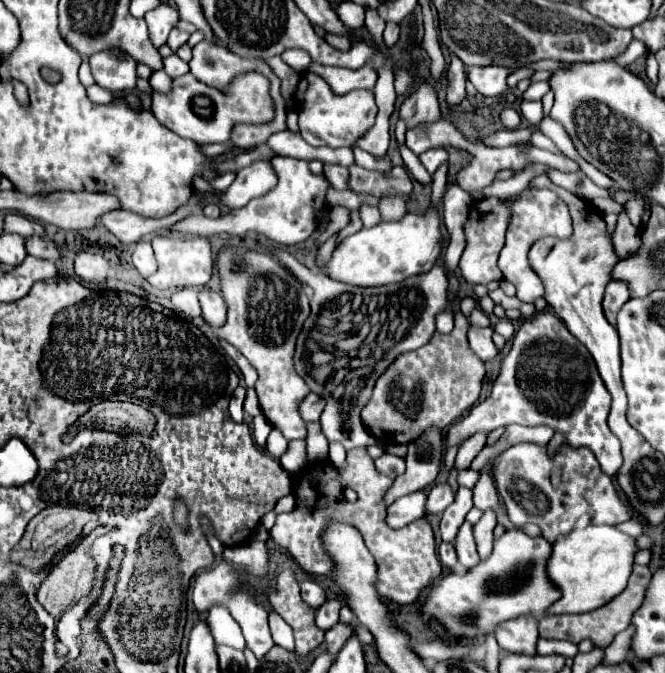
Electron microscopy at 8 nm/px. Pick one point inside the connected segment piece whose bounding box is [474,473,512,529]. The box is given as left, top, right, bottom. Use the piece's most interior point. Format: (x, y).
(485, 495)

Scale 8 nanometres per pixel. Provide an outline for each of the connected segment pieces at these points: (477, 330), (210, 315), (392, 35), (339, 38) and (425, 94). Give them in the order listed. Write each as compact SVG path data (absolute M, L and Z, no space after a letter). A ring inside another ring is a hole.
M470 323L468 327L468 345L482 361L492 361L498 353L498 349L492 343L492 329L490 327L476 327Z
M202 289L198 295L200 295L202 317L204 317L214 329L218 329L218 327L226 321L226 303L224 303L222 295L216 293L216 291L208 291L208 289Z
M386 25L386 29L384 29L384 43L388 47L392 47L392 45L396 45L400 41L400 35L402 35L400 25Z
M326 33L326 35L324 35L324 39L326 39L332 47L342 49L342 51L350 49L350 43L352 43L352 39L350 39L348 35L338 35L338 33Z
M418 83L418 89L402 103L400 119L406 123L408 129L430 125L440 119L438 99L428 83Z

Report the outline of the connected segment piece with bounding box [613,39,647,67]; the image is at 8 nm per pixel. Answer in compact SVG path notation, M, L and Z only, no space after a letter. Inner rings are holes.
M633 39L626 51L613 61L620 66L627 67L634 62L637 58L646 52L647 48L644 43L639 40Z

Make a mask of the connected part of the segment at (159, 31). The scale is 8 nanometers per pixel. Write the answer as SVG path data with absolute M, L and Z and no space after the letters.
M162 3L158 9L154 9L152 13L148 13L144 19L148 23L150 41L158 49L158 47L162 47L166 43L168 33L178 25L178 11L172 9L170 5Z

